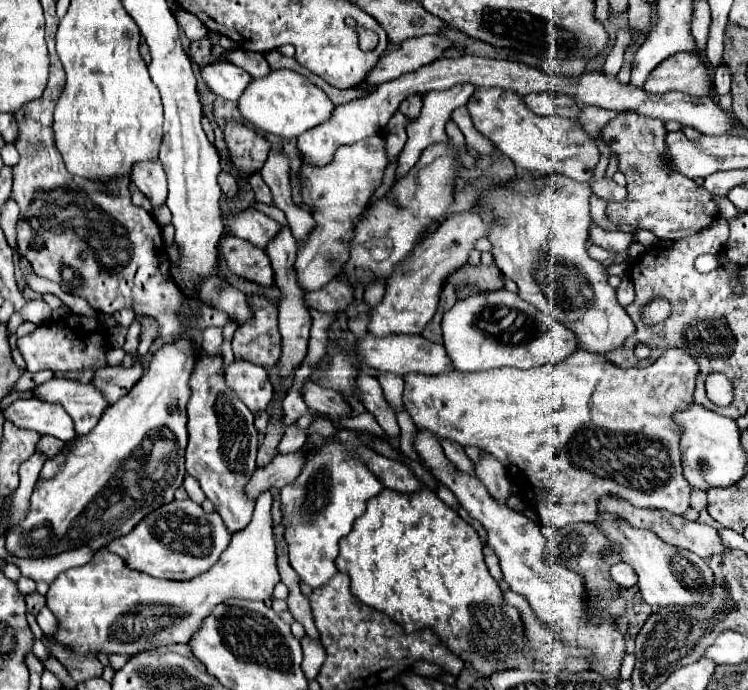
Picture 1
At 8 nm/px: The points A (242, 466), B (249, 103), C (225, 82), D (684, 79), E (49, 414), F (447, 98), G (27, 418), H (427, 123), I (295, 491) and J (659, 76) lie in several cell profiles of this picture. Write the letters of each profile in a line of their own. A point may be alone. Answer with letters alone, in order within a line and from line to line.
A
B
C
D J
E G
F H
I

